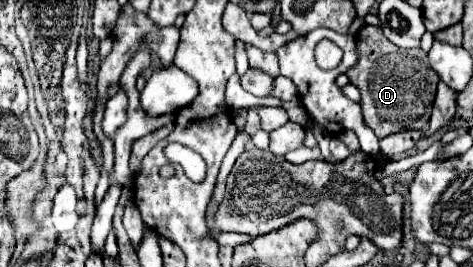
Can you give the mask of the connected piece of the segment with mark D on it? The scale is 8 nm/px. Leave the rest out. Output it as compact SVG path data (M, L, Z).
M364 25L358 31L356 45L358 45L358 63L350 67L346 75L350 83L360 89L362 113L368 127L372 127L378 137L406 129L426 131L432 115L438 75L436 71L432 71L422 47L400 49L388 39L384 39L382 29L374 25Z

